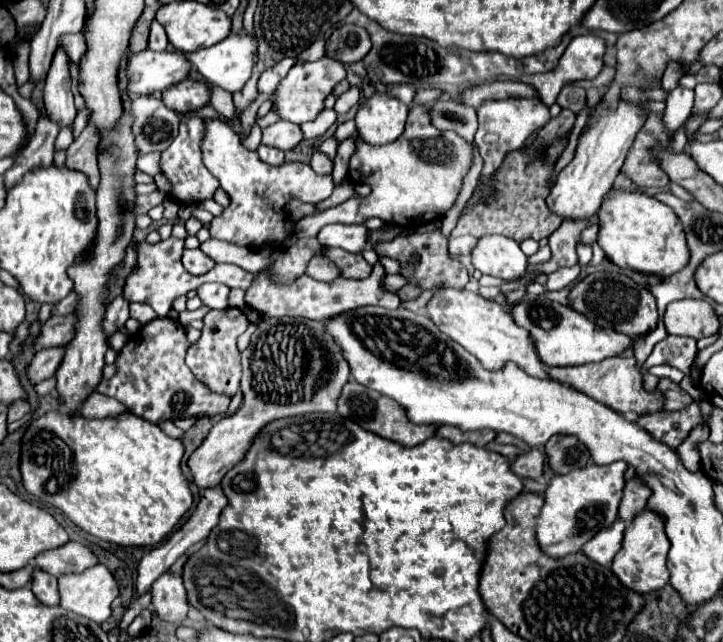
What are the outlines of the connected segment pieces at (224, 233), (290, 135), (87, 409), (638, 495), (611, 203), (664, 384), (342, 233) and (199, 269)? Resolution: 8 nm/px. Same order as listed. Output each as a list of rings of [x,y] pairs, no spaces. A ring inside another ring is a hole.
[[[207,119],[207,135],[203,139],[203,163],[219,179],[221,189],[231,197],[229,207],[221,217],[209,225],[213,239],[223,239],[249,249],[283,249],[285,239],[291,235],[287,229],[287,205],[291,199],[303,203],[319,203],[327,199],[335,187],[331,175],[319,175],[309,163],[293,161],[279,167],[263,163],[257,153],[247,151],[239,135],[221,121]]]
[[[277,121],[263,129],[263,139],[261,143],[267,147],[277,147],[281,151],[293,149],[301,141],[301,129],[295,123],[289,121]]]
[[[93,393],[93,395],[85,401],[85,405],[83,405],[83,409],[81,409],[81,415],[89,417],[89,419],[107,419],[107,417],[115,419],[115,417],[127,413],[127,411],[129,411],[129,409],[127,409],[121,401],[111,399],[111,397],[107,397],[107,395],[101,395],[101,393]]]
[[[637,477],[629,479],[625,485],[625,495],[619,507],[619,517],[625,521],[631,521],[637,513],[641,513],[647,505],[647,499],[651,497],[651,489],[645,487],[645,483]]]
[[[611,189],[603,197],[597,217],[599,217],[597,243],[617,267],[655,275],[673,275],[681,267],[685,267],[689,251],[681,221],[671,207],[657,201],[655,197],[649,197],[641,191]]]
[[[661,379],[659,381],[659,389],[663,393],[663,411],[679,411],[689,407],[689,403],[693,401],[689,393],[685,393],[679,385],[675,385],[671,379]]]
[[[329,225],[317,235],[323,247],[339,247],[349,253],[363,253],[369,247],[369,229],[365,225]]]
[[[185,249],[183,253],[183,267],[191,275],[205,275],[215,263],[201,251],[201,249]]]

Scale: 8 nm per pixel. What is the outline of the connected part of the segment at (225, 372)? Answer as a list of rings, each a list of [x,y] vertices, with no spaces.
[[[229,307],[225,311],[209,311],[203,317],[203,329],[201,337],[195,345],[187,351],[187,367],[193,371],[193,375],[209,387],[213,393],[233,397],[239,389],[241,379],[241,363],[239,363],[239,349],[237,349],[237,337],[247,329],[249,321],[241,309]]]

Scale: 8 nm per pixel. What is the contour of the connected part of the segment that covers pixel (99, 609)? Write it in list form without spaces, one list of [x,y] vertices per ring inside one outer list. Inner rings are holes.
[[[95,565],[83,573],[59,575],[61,607],[95,623],[111,617],[111,603],[117,595],[119,587],[105,565]]]

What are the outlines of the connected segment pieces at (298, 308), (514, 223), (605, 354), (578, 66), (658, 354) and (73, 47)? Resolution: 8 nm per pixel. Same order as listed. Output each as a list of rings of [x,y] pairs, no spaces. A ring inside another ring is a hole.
[[[377,263],[373,267],[373,273],[361,281],[339,277],[331,283],[323,283],[309,275],[303,275],[289,287],[277,287],[273,283],[269,283],[269,279],[265,275],[259,273],[257,283],[253,283],[253,287],[249,287],[249,291],[247,291],[245,301],[251,309],[255,309],[257,313],[263,313],[265,317],[307,317],[307,319],[319,319],[319,321],[327,321],[345,311],[353,311],[353,309],[367,307],[367,305],[377,305],[383,309],[397,309],[401,305],[401,301],[397,295],[383,291],[383,287],[381,287],[383,275],[385,275],[385,271]]]
[[[561,109],[561,113],[541,129],[539,139],[535,141],[535,145],[531,149],[511,151],[507,155],[505,163],[501,165],[501,169],[495,173],[495,175],[499,175],[499,183],[495,185],[497,187],[497,199],[491,205],[479,203],[473,211],[459,217],[451,235],[453,237],[457,237],[457,235],[481,237],[481,235],[487,235],[487,233],[499,233],[499,235],[507,235],[507,237],[515,239],[517,243],[521,243],[527,237],[541,241],[541,239],[547,239],[553,231],[557,231],[557,227],[561,225],[561,219],[557,219],[557,215],[549,213],[549,209],[545,207],[545,199],[549,195],[547,179],[551,177],[553,167],[543,165],[543,161],[533,159],[533,155],[535,155],[535,149],[539,147],[541,141],[545,145],[549,145],[553,139],[567,135],[573,125],[575,125],[575,113],[569,111],[569,109]]]
[[[541,297],[533,299],[523,299],[511,309],[513,319],[517,319],[519,327],[525,327],[531,335],[533,341],[537,343],[537,355],[541,355],[541,361],[549,367],[573,367],[573,365],[585,365],[585,363],[595,363],[603,361],[609,357],[625,355],[633,347],[633,339],[609,329],[603,329],[589,321],[585,315],[573,311],[567,305],[555,303]]]
[[[589,33],[589,35],[577,35],[571,39],[569,47],[565,49],[563,57],[559,59],[557,69],[549,75],[533,75],[529,79],[521,79],[533,87],[537,87],[541,101],[547,107],[551,107],[559,95],[559,89],[563,85],[581,81],[581,79],[595,79],[599,71],[603,69],[603,55],[605,55],[607,43],[605,39]]]
[[[667,335],[663,341],[659,341],[655,345],[653,353],[649,355],[649,359],[641,367],[644,388],[649,392],[654,392],[657,389],[658,380],[651,380],[651,374],[648,371],[653,365],[667,363],[667,365],[681,369],[683,373],[689,373],[693,359],[695,359],[695,353],[697,353],[697,341],[695,339]]]
[[[65,33],[65,35],[59,37],[59,47],[65,49],[67,55],[69,55],[75,63],[79,63],[81,55],[85,53],[85,39],[83,39],[81,33],[75,33],[75,35],[73,35],[73,33]]]

